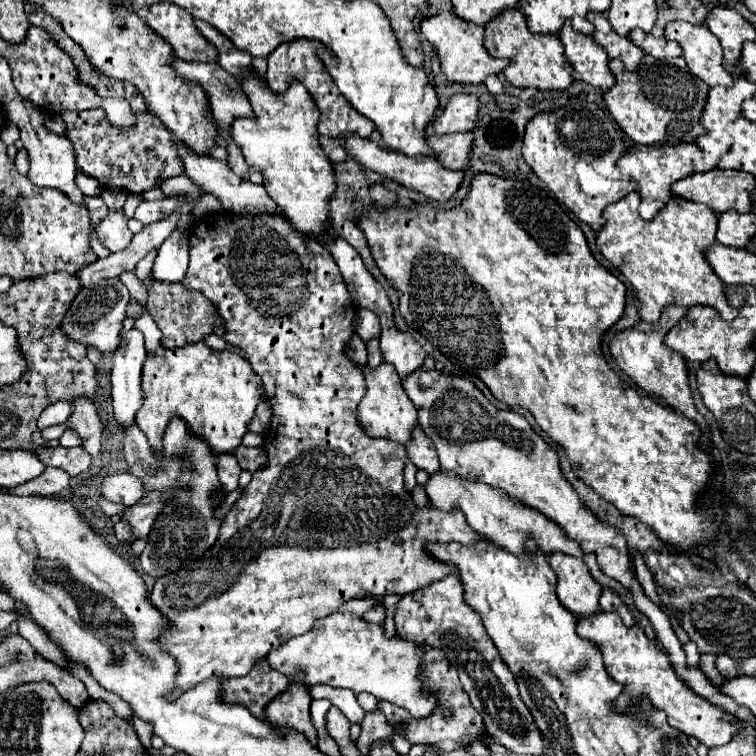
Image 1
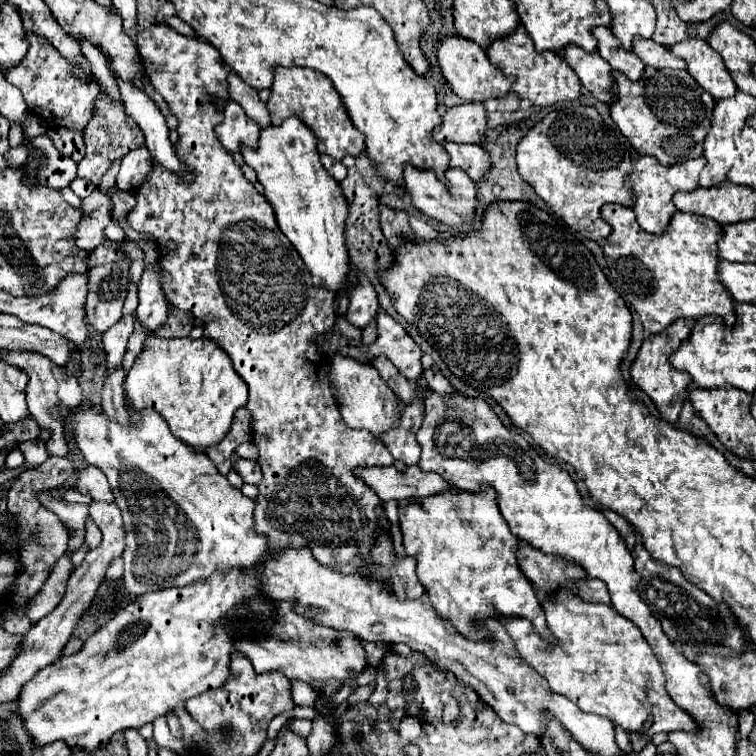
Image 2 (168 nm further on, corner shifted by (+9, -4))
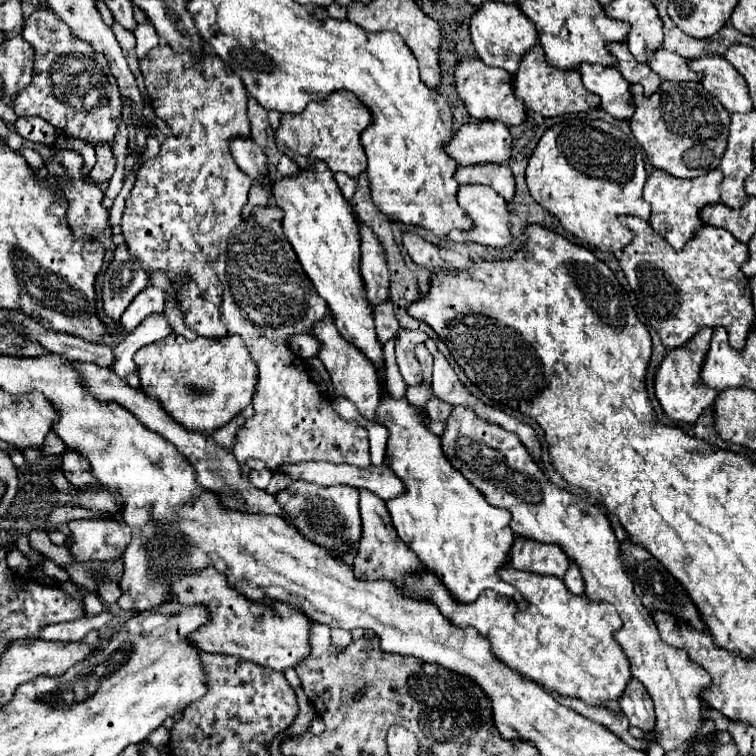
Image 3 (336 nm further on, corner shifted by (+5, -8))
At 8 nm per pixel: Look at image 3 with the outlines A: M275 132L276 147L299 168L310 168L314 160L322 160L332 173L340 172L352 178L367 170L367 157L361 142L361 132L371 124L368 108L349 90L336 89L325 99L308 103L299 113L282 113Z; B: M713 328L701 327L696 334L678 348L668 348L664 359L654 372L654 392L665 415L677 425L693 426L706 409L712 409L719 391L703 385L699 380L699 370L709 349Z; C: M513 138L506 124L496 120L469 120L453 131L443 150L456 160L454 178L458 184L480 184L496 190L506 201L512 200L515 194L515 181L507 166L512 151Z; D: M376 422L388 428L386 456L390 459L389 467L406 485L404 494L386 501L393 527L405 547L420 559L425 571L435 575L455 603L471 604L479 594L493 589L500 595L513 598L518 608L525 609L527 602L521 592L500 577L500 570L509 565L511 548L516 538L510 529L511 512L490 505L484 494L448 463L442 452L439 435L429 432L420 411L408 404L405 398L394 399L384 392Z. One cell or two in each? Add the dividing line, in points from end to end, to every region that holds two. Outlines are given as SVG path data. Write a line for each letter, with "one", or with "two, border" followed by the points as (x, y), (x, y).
A: one
B: one
C: two, border (506, 164), (486, 161), (471, 165), (457, 165)
D: one

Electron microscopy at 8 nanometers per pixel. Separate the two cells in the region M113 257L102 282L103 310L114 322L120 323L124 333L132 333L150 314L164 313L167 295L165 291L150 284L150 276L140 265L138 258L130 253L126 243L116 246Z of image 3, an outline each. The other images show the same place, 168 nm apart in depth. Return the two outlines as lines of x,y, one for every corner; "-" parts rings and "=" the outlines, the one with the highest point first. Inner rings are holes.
126,243
116,246
113,257
102,282
102,304
106,315
119,322
132,299
149,286
150,276
=
151,284
144,288
144,291
139,292
120,317
119,323
124,333
134,332
135,328
139,327
139,324
150,314
164,313
166,298
165,291

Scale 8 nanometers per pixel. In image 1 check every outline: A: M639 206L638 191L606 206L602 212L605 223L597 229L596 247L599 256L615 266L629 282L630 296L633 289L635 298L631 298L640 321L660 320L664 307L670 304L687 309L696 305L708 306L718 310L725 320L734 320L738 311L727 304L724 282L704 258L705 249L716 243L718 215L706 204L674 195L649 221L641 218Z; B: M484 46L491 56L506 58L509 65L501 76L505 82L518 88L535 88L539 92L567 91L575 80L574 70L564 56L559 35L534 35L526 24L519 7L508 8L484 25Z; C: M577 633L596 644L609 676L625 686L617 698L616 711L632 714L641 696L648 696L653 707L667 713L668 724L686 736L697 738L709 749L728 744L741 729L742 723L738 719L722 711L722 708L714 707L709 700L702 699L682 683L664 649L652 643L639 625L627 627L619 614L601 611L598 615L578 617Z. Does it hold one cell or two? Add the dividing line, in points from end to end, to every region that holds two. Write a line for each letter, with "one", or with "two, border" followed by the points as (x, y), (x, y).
A: one
B: one
C: one

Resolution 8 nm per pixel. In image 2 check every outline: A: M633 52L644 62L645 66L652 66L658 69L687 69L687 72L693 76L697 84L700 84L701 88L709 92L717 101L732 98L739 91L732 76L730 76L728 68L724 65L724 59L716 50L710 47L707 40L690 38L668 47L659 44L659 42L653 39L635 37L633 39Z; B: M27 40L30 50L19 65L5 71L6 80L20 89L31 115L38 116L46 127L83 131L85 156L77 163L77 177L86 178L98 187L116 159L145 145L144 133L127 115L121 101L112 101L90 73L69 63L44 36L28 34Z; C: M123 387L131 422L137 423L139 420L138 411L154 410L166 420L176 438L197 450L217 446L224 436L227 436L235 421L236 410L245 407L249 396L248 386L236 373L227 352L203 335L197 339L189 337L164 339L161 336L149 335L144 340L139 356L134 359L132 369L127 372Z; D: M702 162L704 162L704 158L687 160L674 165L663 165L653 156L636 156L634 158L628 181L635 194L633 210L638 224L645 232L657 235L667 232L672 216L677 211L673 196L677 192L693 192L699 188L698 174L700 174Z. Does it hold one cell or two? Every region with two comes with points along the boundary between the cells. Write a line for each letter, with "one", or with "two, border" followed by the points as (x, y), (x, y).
A: two, border (669, 46), (669, 50), (682, 59), (687, 68)
B: two, border (103, 90), (94, 102), (93, 115), (88, 120), (83, 131)
C: one
D: one

